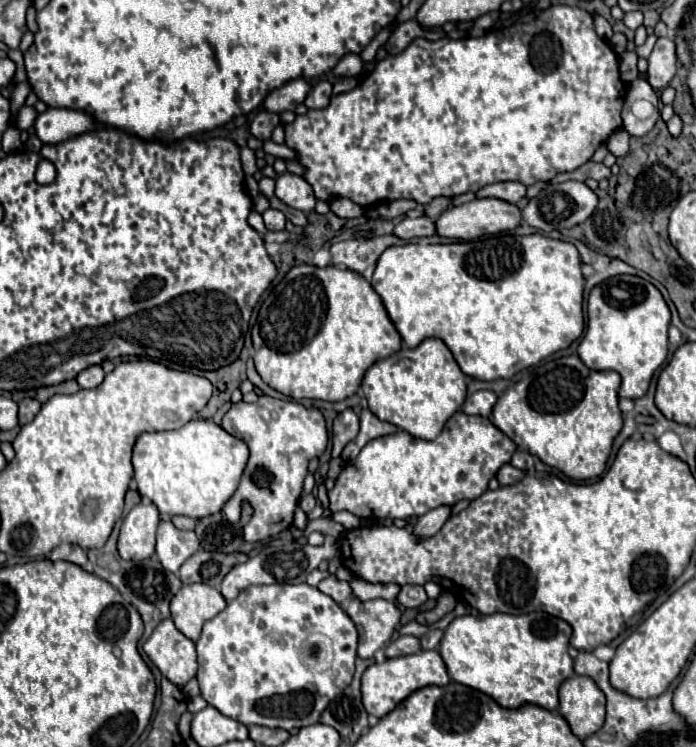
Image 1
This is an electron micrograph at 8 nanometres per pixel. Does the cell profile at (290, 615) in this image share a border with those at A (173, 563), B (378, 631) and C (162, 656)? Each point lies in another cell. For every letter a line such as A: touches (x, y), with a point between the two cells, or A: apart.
A: apart
B: touches (355, 626)
C: touches (196, 659)

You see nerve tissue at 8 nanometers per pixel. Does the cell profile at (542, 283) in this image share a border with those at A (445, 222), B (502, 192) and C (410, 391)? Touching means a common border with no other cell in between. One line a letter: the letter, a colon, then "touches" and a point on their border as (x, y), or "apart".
A: touches (484, 234)
B: apart
C: touches (446, 347)

